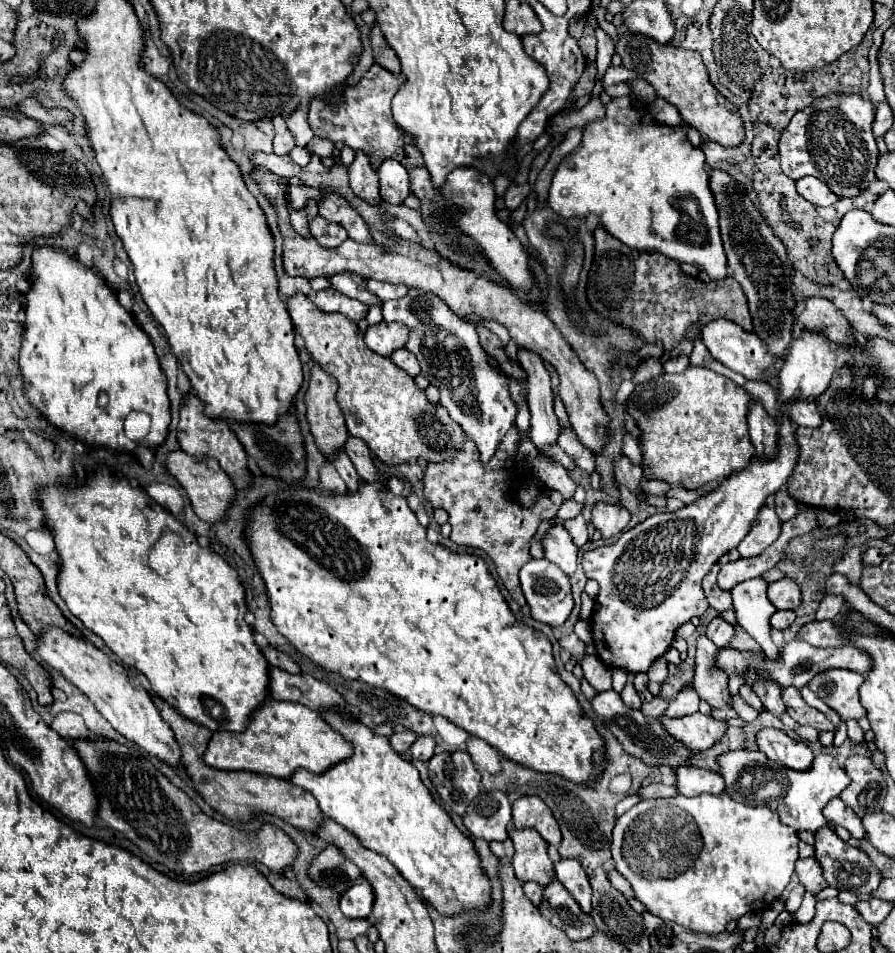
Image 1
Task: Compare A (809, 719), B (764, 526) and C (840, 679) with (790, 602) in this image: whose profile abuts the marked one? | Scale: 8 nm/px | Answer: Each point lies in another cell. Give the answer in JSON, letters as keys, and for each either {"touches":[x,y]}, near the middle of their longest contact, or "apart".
{"A":"apart","B":"apart","C":"apart"}

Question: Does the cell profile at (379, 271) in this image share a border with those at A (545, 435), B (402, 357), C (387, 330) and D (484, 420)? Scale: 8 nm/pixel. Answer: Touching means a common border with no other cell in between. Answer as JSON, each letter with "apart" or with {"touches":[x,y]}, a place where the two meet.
{"A":{"touches":[532,352]},"B":"apart","C":"apart","D":{"touches":[440,299]}}

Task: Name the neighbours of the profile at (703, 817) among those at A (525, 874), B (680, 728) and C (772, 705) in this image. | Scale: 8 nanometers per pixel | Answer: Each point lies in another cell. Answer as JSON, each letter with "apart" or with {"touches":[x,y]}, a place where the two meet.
{"A":"apart","B":"apart","C":"apart"}

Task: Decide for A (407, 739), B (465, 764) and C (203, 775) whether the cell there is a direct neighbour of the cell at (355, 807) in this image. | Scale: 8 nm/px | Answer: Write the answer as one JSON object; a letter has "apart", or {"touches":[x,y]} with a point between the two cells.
{"A":{"touches":[393,747]},"B":{"touches":[443,805]},"C":{"touches":[310,793]}}

